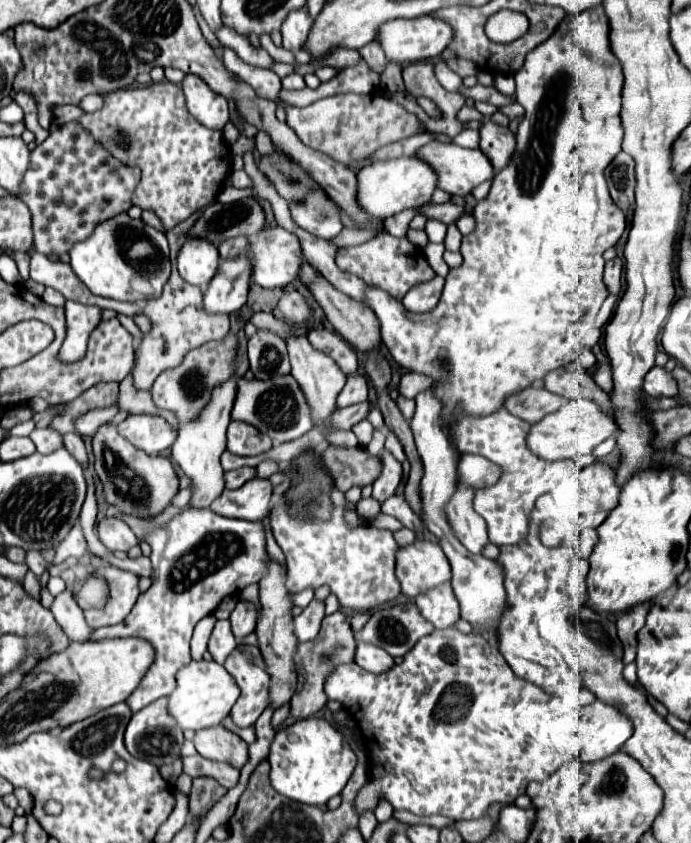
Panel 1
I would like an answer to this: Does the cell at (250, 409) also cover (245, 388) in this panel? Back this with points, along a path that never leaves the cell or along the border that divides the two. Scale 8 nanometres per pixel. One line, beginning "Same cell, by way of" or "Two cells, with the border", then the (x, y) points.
Same cell, by way of (249, 399)

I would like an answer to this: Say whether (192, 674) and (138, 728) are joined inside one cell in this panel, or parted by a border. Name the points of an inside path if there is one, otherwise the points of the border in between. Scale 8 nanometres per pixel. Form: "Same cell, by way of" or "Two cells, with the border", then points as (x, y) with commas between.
Two cells, with the border (170, 697), (169, 711), (171, 717), (174, 717), (177, 720), (177, 723), (187, 733)

